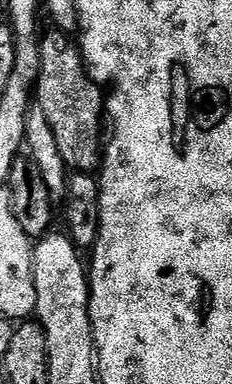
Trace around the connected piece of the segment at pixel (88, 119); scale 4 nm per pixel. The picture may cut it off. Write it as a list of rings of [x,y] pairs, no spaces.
[[[59,29],[51,30],[45,30],[40,40],[40,78],[34,89],[38,107],[43,111],[46,121],[50,121],[50,129],[54,129],[54,141],[58,141],[65,164],[69,168],[77,167],[77,172],[92,173],[101,166],[106,150],[105,140],[100,140],[100,118],[106,115],[106,95],[100,92],[101,84],[88,74],[83,54],[75,46],[68,47],[69,36]]]

